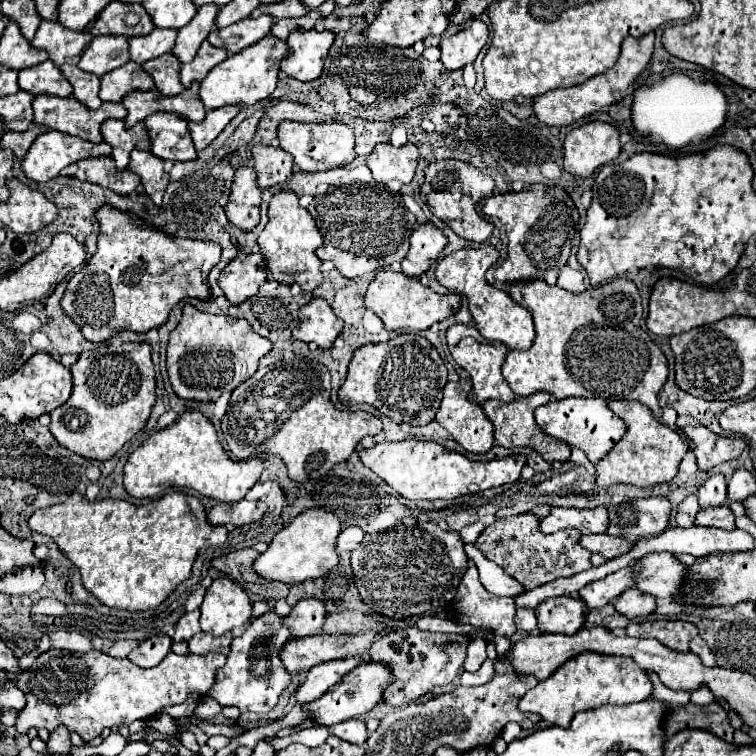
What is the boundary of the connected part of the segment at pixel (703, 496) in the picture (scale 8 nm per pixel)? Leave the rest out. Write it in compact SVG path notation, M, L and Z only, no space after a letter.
M721 474L709 476L703 486L697 492L699 506L709 508L709 506L723 506L727 502L727 482Z

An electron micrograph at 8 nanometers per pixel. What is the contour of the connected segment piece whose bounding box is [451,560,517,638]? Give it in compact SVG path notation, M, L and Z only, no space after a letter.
M469 560L467 574L463 574L463 578L461 578L459 594L451 600L451 608L453 608L451 616L459 624L471 624L471 626L477 626L477 628L487 628L495 636L505 636L505 638L511 638L517 630L515 622L513 622L513 616L515 616L515 610L517 610L513 598L501 598L501 596L487 592L483 588L483 584L479 582L479 572L477 572L477 566L475 566L473 560Z

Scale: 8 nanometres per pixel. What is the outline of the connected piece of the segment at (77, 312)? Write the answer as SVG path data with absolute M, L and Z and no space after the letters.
M101 206L95 212L99 222L97 252L69 280L61 306L81 328L89 342L105 342L111 336L131 330L149 332L167 322L171 308L185 298L209 298L207 274L219 262L219 244L207 240L173 240L161 230L143 226L137 216Z

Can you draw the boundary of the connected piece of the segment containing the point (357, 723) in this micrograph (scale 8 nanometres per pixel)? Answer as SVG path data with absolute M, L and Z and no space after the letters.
M351 718L341 724L335 724L329 728L329 732L345 742L353 742L359 746L363 746L367 742L367 728L365 728L365 722L359 718Z

